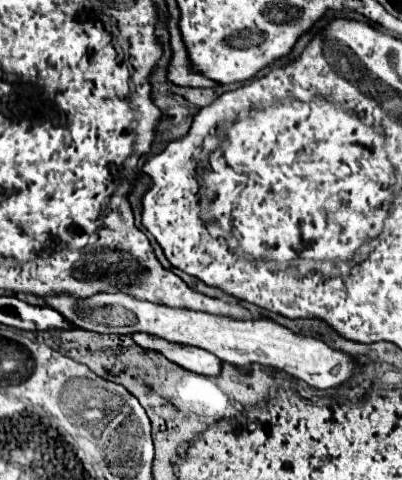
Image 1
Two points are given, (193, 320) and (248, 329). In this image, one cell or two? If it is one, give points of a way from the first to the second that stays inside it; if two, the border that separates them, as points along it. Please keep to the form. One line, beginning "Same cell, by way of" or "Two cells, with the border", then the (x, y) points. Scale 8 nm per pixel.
Same cell, by way of (221, 327)

